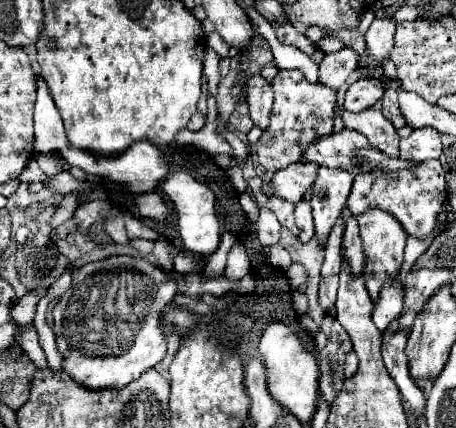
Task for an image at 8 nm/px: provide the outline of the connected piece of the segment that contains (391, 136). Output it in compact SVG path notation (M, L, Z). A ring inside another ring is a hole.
M335 106L335 114L341 116L345 128L353 128L369 138L369 142L379 148L381 152L389 156L399 156L397 154L397 144L399 144L399 134L395 132L393 124L381 114L379 106L375 110L365 110L359 114L351 114Z

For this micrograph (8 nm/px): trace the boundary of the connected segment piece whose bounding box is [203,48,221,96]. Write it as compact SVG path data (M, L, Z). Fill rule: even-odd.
M207 48L207 54L205 54L205 68L203 68L203 74L207 76L209 80L209 90L211 94L215 96L217 94L217 82L219 82L219 56Z

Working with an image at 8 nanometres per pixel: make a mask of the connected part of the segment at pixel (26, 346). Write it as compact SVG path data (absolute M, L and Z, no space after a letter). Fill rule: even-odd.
M33 324L19 327L17 340L37 368L47 367L46 357L39 344L38 334Z

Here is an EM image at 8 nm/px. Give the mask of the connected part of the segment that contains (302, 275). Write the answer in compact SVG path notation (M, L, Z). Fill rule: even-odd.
M291 264L291 266L285 270L285 274L287 274L293 290L297 290L297 288L305 282L305 278L307 278L307 272L305 272L305 268L303 268L301 264Z

